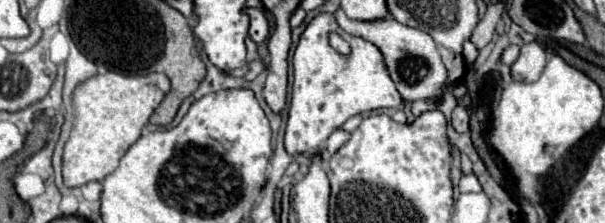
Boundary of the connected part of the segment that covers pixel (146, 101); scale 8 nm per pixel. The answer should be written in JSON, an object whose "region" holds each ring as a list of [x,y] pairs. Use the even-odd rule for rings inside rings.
{"region":[[[110,70],[104,75],[90,77],[82,85],[78,85],[74,91],[74,129],[64,145],[64,155],[62,155],[64,183],[68,187],[80,187],[90,181],[104,181],[118,167],[118,161],[130,149],[130,145],[134,145],[134,141],[140,139],[142,129],[146,127],[150,115],[168,93],[166,89],[168,89],[168,77],[162,73],[126,75]]]}

